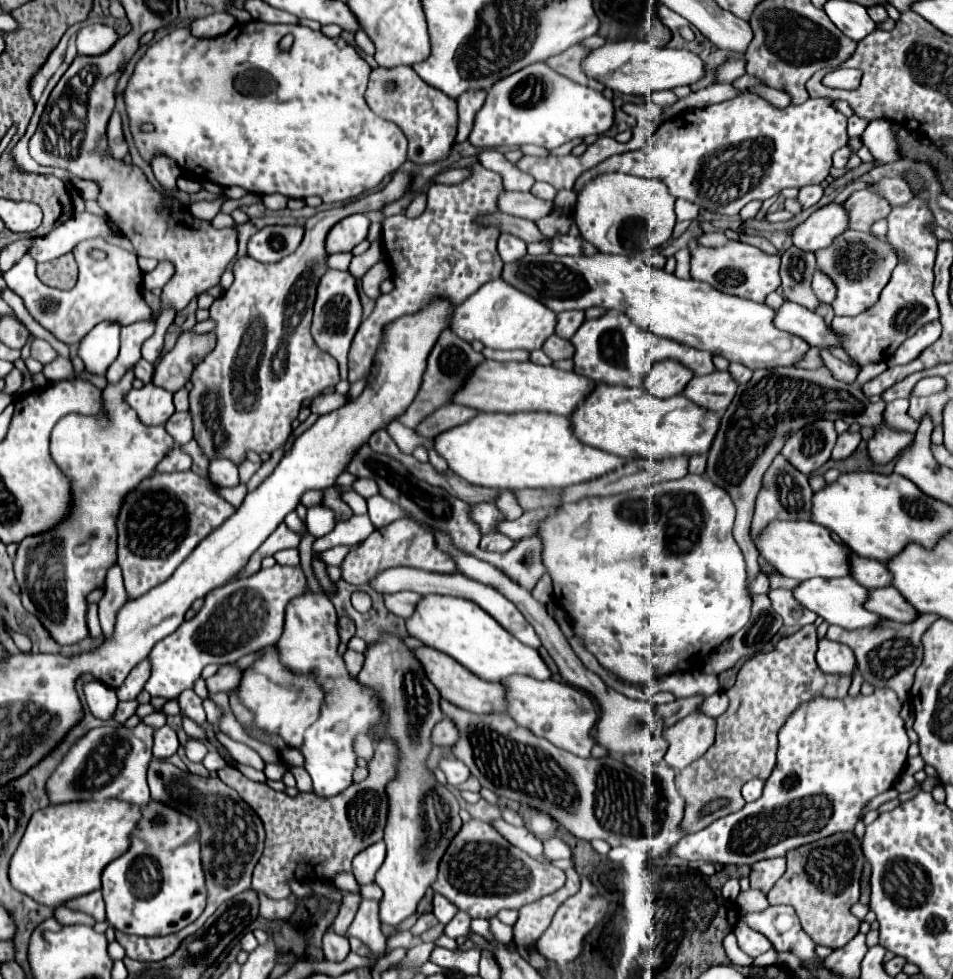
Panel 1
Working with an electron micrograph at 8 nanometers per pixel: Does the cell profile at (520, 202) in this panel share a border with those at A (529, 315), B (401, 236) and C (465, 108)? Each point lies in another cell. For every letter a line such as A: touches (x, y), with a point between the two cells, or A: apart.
A: apart
B: touches (497, 199)
C: apart

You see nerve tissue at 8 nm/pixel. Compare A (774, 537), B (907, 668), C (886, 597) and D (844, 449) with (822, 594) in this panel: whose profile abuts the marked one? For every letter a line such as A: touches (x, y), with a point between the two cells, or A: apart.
A: touches (825, 578)
B: touches (856, 628)
C: touches (869, 609)
D: apart

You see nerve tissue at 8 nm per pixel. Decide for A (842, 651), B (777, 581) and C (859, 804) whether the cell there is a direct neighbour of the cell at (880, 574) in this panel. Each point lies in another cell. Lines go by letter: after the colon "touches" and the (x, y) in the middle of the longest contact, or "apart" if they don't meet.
A: apart
B: apart
C: apart

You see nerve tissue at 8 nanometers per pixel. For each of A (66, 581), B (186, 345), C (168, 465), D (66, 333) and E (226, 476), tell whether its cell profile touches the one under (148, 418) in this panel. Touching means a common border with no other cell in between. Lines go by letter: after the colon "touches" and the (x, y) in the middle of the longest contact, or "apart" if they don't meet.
A: touches (137, 413)
B: touches (162, 388)
C: apart
D: apart
E: apart

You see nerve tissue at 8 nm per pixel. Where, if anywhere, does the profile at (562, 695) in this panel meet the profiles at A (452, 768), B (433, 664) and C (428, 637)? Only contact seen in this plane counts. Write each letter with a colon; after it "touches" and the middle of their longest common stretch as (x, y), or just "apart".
A: apart
B: touches (504, 696)
C: touches (527, 676)

